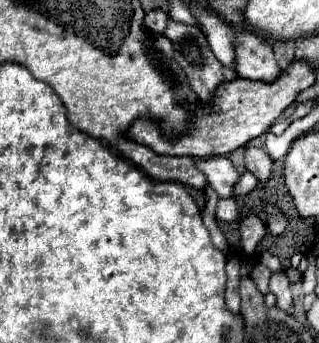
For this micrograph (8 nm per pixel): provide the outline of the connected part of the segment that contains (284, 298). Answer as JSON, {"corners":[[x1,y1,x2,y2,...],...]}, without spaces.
{"corners":[[283,270,275,272,275,274,271,276,271,284,269,284,269,290,277,296,277,308,281,308,281,310,285,310,285,312,291,310,291,302,293,302,289,284,291,284,291,282,289,282,289,278,287,278,287,274,285,274]]}

